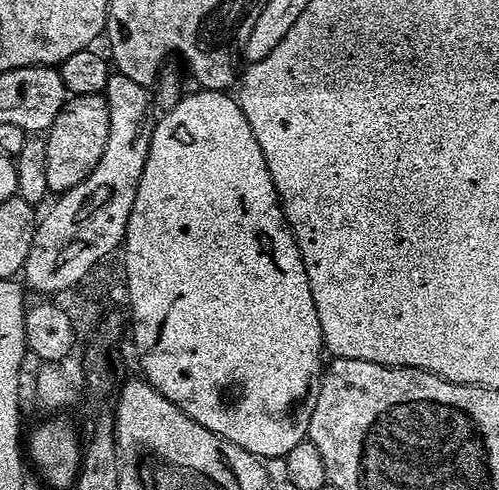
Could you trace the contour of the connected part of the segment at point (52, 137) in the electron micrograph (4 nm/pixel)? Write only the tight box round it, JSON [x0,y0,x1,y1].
[43,94,109,194]

